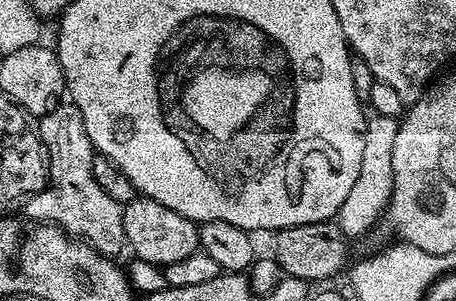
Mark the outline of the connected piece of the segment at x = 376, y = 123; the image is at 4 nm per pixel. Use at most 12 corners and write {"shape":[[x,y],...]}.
{"shape":[[371,115],[360,174],[336,223],[362,236],[383,219],[398,120]]}

